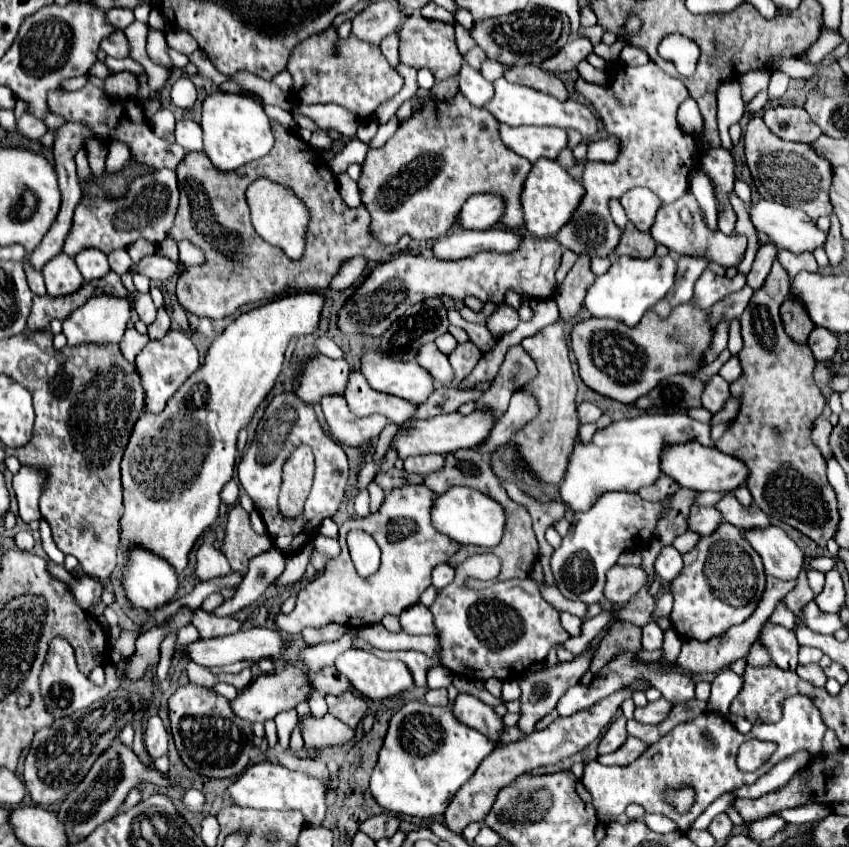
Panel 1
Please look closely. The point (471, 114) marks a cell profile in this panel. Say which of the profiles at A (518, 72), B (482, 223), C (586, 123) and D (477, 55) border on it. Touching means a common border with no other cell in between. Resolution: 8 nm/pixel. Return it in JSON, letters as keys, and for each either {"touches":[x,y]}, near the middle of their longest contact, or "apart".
{"A":"apart","B":{"touches":[484,192]},"C":{"touches":[491,113]},"D":"apart"}

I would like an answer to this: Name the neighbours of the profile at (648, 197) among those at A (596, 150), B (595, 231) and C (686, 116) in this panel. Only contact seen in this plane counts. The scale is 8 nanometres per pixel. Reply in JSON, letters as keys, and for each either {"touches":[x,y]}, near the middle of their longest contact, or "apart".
{"A":"apart","B":{"touches":[648,189]},"C":"apart"}

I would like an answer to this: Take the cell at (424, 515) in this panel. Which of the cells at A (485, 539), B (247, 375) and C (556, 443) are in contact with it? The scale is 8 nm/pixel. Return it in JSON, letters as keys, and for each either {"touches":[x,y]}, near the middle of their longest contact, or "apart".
{"A":{"touches":[435,527]},"B":"apart","C":"apart"}

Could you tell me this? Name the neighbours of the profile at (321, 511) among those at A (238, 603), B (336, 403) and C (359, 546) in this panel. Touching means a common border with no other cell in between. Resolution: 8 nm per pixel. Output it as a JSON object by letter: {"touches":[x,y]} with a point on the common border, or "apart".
{"A":{"touches":[280,550]},"B":{"touches":[336,440]},"C":"apart"}

